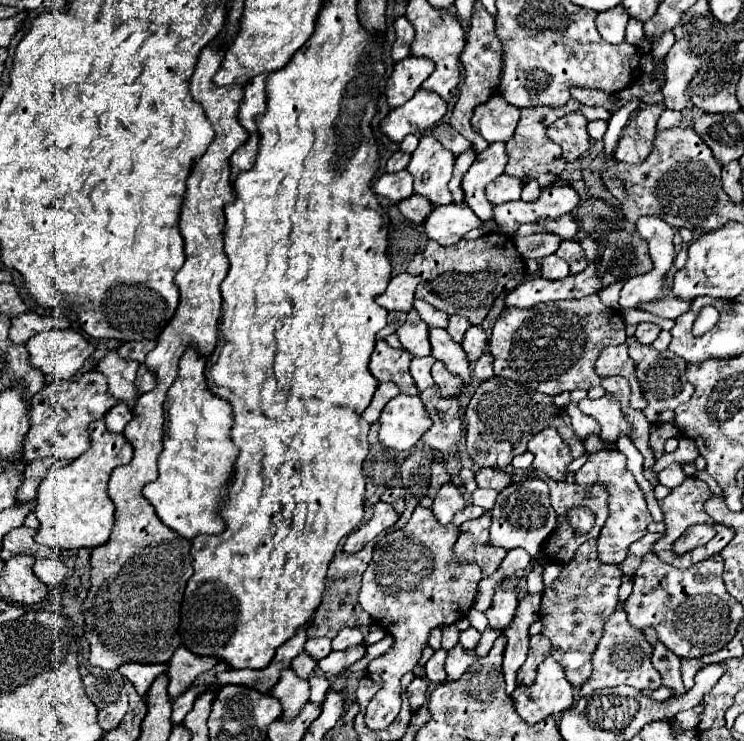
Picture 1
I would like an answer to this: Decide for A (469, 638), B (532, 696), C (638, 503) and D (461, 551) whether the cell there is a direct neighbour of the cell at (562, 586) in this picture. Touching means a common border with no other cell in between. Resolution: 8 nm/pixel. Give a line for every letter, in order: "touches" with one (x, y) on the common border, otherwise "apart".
A: apart
B: touches (563, 671)
C: touches (599, 558)
D: apart

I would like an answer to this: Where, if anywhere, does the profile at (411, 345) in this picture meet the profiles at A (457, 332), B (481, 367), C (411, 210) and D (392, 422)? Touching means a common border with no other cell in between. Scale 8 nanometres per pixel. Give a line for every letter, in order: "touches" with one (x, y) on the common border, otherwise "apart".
A: apart
B: apart
C: apart
D: apart

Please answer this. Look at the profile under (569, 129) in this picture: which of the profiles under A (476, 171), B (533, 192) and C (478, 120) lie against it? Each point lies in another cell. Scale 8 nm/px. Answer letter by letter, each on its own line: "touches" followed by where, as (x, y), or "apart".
A: apart
B: apart
C: apart

